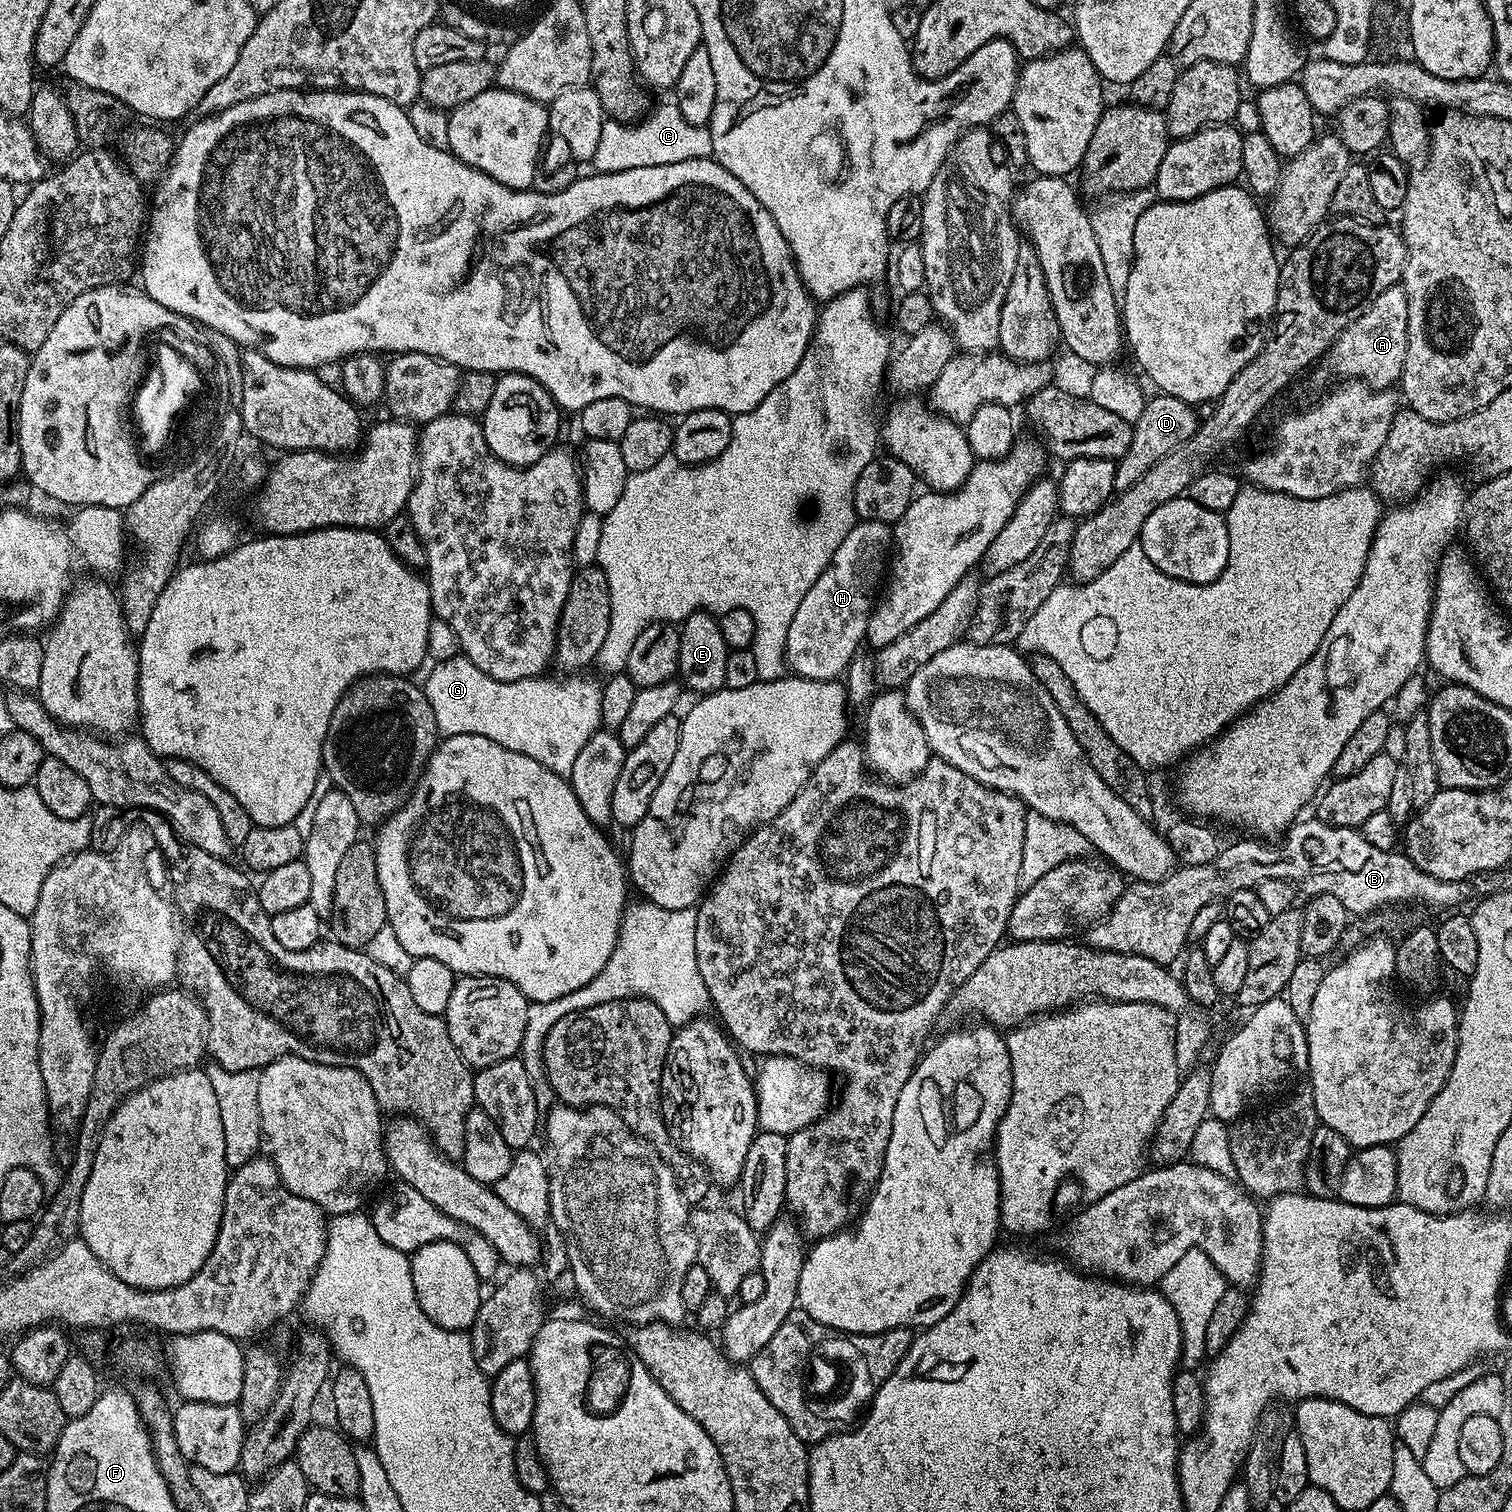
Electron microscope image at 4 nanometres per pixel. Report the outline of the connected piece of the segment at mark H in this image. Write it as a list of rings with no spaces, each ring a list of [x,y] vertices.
[[[860,520],[842,538],[834,558],[822,570],[818,582],[806,590],[806,598],[798,602],[798,610],[790,618],[784,659],[795,675],[810,680],[835,680],[845,675],[848,663],[857,659],[860,643],[865,643],[868,619],[877,603],[893,548],[893,529],[873,520]]]

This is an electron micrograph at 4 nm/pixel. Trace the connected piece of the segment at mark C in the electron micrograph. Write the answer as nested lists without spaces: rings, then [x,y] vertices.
[[[675,101],[655,108],[639,122],[627,124],[623,121],[605,119],[598,150],[591,160],[595,171],[612,173],[638,169],[643,166],[670,165],[675,162],[709,159],[713,152],[713,136],[707,125],[694,126],[687,122]]]

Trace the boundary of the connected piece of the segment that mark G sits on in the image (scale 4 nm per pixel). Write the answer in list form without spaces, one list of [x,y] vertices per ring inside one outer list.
[[[455,655],[449,660],[438,661],[429,670],[428,677],[422,680],[430,710],[434,710],[437,733],[441,737],[482,734],[482,738],[490,738],[490,742],[498,742],[498,746],[506,746],[506,750],[526,754],[526,758],[542,762],[546,770],[568,778],[582,746],[601,727],[602,698],[598,680],[596,684],[595,678],[586,676],[588,674],[572,674],[560,678],[564,680],[544,680],[540,676],[531,676],[514,682],[502,682],[498,678],[490,678],[490,674],[482,674],[482,670],[478,670],[478,666],[474,666],[474,662],[470,662],[467,656]]]

